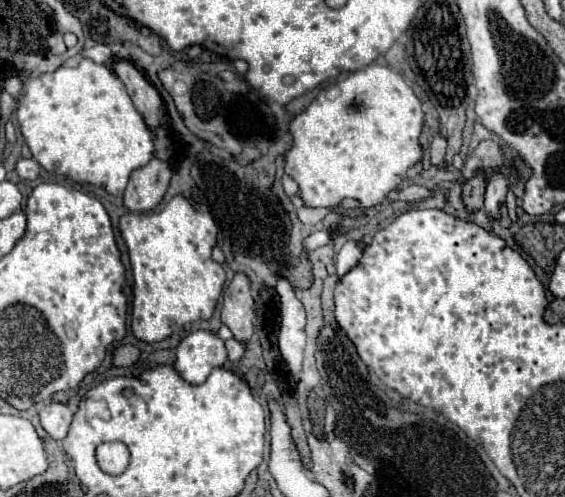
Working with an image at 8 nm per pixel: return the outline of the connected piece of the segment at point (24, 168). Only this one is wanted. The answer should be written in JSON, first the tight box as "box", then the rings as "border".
{"box":[17,158,39,180],"border":[[[21,158],[19,162],[17,162],[17,174],[23,178],[23,180],[35,180],[37,176],[39,176],[39,164],[35,162],[35,160],[25,160],[25,158]]]}

